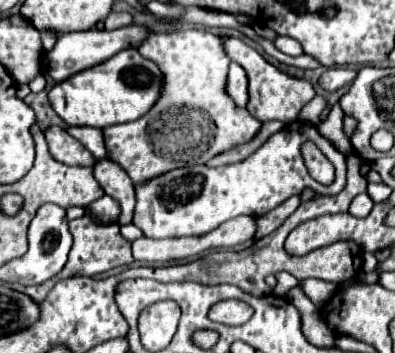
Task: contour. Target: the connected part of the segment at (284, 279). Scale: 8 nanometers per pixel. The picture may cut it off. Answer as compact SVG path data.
M286 271L278 273L278 275L276 275L276 279L278 279L278 293L286 293L288 289L296 287L296 283L298 283L298 281L296 281L290 273L286 273Z

